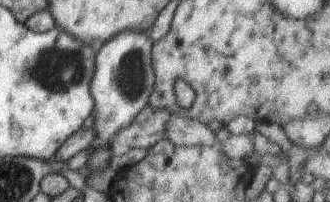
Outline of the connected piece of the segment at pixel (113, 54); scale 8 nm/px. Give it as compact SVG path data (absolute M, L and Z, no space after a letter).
M121 33L102 45L96 55L94 72L90 81L90 94L94 101L93 128L94 140L87 151L90 151L90 158L86 163L88 172L83 169L85 177L91 173L103 170L108 167L109 159L112 156L110 144L112 138L118 132L128 128L138 113L148 107L148 101L152 94L155 74L152 62L151 41L143 33Z

